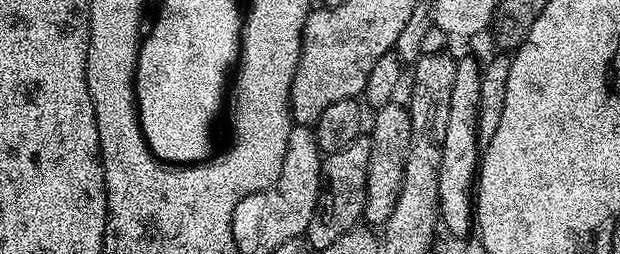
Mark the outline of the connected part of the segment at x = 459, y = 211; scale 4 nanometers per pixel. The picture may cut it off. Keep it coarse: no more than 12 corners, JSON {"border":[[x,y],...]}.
{"border":[[457,58],[438,173],[439,222],[474,227],[481,64]]}

